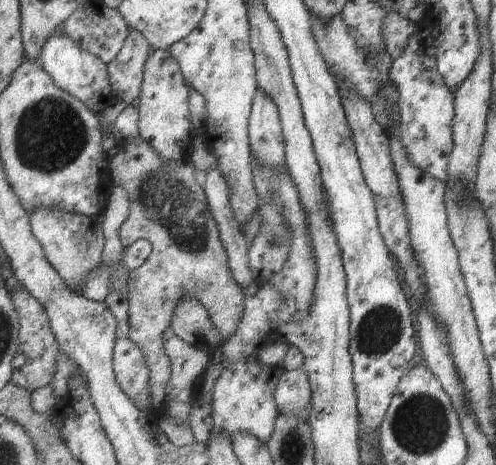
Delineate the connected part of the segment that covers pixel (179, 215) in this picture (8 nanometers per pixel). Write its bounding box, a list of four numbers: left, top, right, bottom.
[110,136,245,413]

